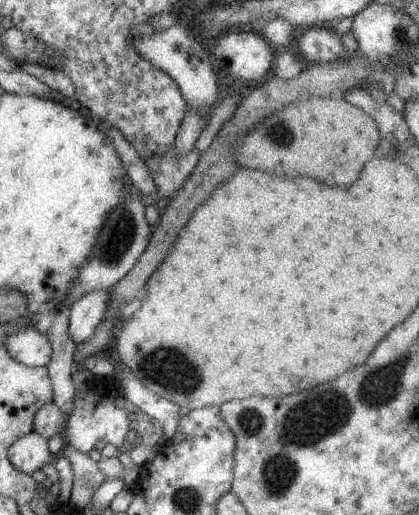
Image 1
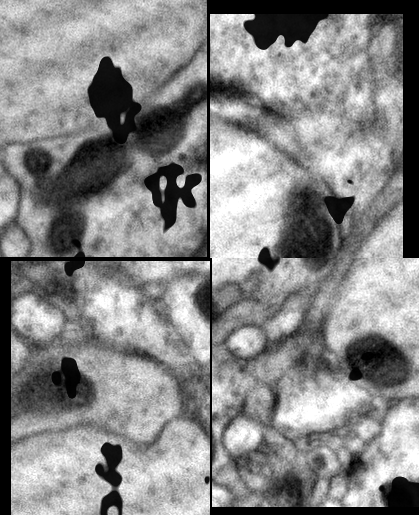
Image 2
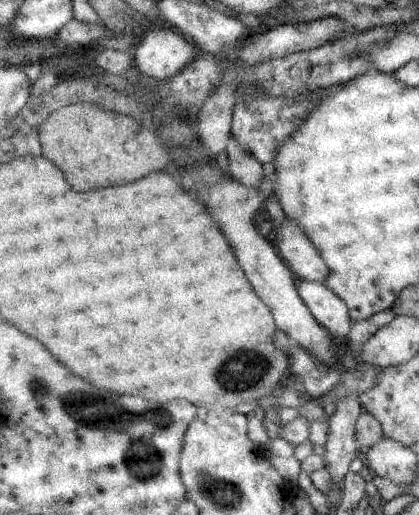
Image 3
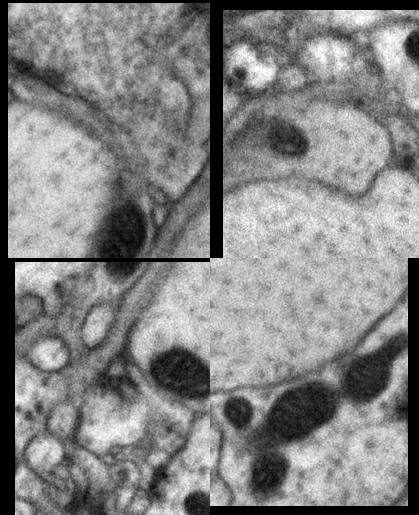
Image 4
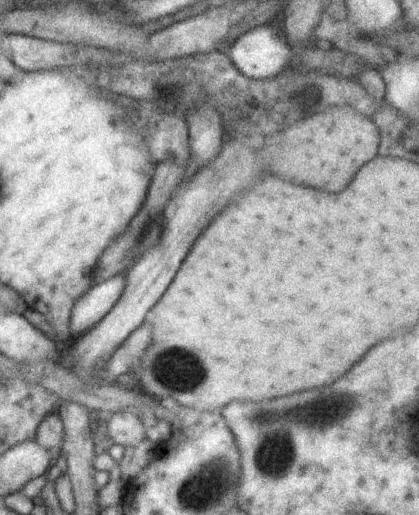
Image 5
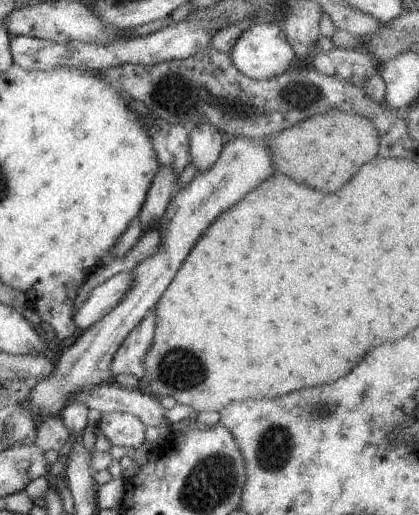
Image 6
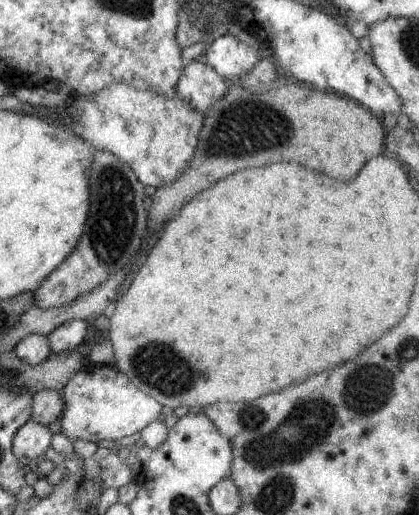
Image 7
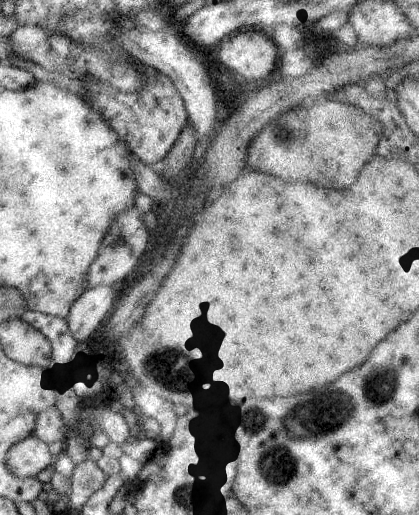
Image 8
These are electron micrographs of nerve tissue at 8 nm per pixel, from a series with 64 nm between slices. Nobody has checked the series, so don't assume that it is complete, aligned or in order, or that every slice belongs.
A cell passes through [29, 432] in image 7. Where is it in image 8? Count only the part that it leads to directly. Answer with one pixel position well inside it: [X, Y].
[26, 459]

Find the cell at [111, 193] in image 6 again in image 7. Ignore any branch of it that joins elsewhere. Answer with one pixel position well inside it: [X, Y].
[7, 206]

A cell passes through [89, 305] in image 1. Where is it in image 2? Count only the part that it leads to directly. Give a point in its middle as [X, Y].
[285, 321]

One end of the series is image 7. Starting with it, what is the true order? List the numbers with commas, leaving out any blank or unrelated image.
7, 2, 4, 1, 8, 3, 5, 6

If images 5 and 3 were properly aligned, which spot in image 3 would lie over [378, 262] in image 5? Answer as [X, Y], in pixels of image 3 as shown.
[40, 262]

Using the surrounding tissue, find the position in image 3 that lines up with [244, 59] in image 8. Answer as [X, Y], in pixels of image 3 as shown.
[174, 59]

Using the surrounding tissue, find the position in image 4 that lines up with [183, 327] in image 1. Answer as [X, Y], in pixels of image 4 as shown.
[198, 331]

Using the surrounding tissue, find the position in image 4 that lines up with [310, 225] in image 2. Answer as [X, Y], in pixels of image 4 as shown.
[124, 214]

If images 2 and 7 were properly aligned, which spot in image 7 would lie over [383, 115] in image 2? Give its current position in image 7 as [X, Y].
[190, 101]

